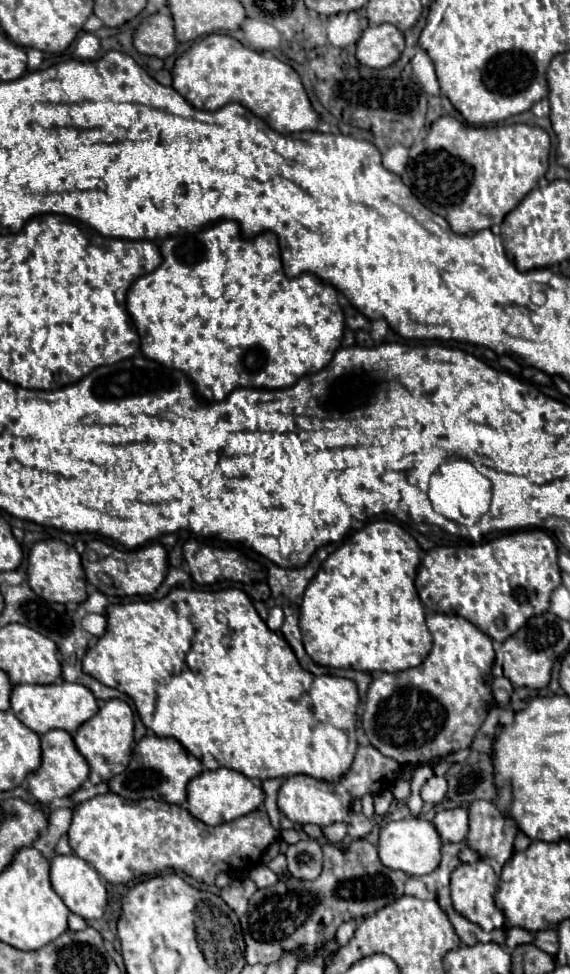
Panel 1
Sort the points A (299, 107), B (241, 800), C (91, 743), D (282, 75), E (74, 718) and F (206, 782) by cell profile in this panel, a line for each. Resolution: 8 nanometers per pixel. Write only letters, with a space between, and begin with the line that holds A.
A D
B F
C
E

